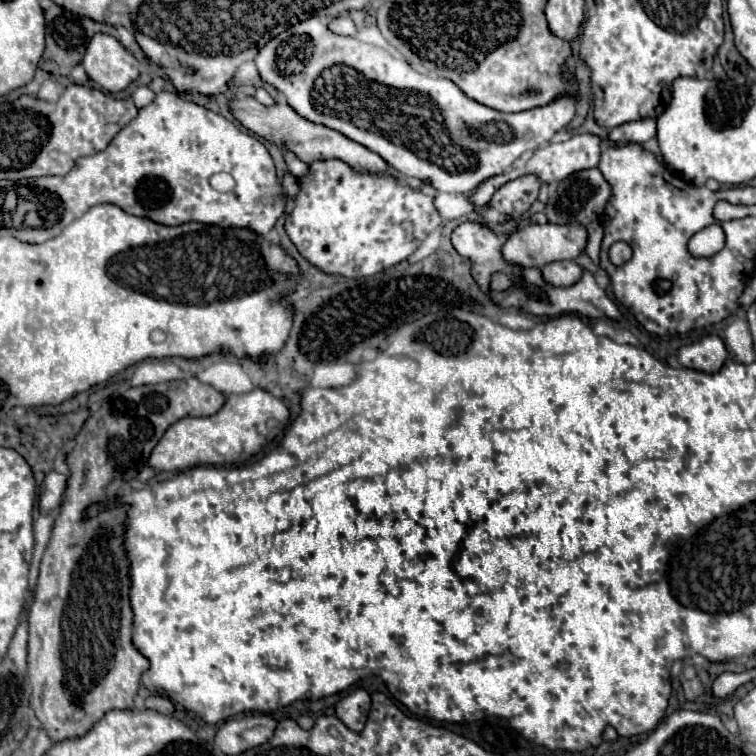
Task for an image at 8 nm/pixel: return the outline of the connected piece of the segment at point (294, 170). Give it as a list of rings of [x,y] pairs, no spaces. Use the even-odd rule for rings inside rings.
[[[283,150],[283,158],[285,158],[285,162],[287,162],[289,172],[291,172],[295,178],[301,178],[301,176],[307,174],[307,164],[301,162],[297,156],[293,156],[293,152]]]

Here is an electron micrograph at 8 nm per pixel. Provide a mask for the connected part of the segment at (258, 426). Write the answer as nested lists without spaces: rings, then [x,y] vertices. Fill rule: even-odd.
[[[265,390],[227,396],[225,406],[207,418],[185,416],[171,424],[159,444],[149,456],[149,466],[157,472],[175,472],[199,464],[243,464],[249,456],[259,452],[267,442],[277,438],[289,420],[289,408],[283,400]]]

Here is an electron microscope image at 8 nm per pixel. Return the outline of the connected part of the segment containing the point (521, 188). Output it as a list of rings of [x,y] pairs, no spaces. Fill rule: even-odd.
[[[521,176],[501,186],[491,198],[489,206],[503,214],[509,214],[511,218],[521,218],[531,208],[531,204],[537,200],[539,186],[541,184],[537,176]]]

